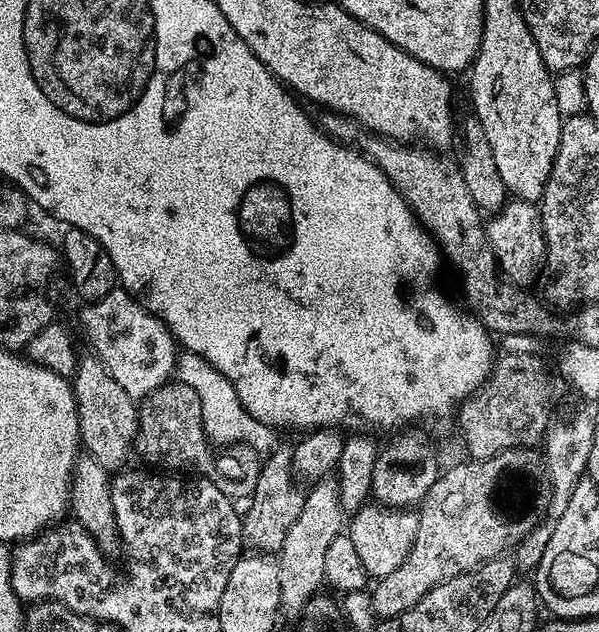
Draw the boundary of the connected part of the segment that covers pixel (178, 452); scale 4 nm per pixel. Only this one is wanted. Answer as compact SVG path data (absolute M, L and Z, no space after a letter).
M173 379L161 385L153 393L140 398L135 453L138 453L143 460L150 461L153 464L150 466L180 471L185 475L212 478L213 472L217 469L217 457L213 452L215 452L214 446L203 427L199 395L195 395L192 387L187 387L182 381Z

